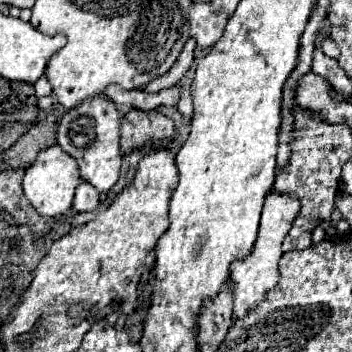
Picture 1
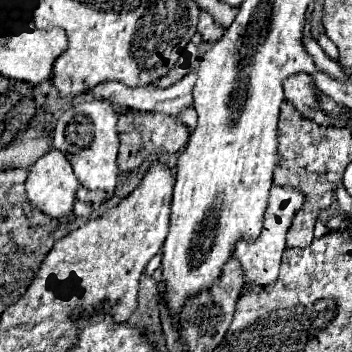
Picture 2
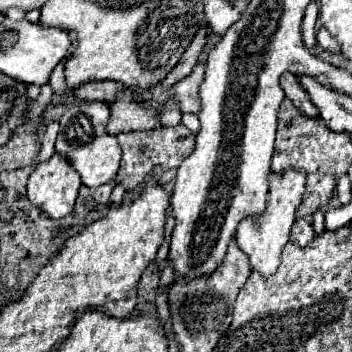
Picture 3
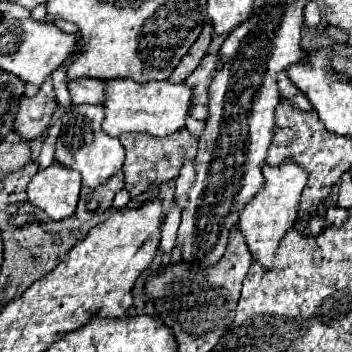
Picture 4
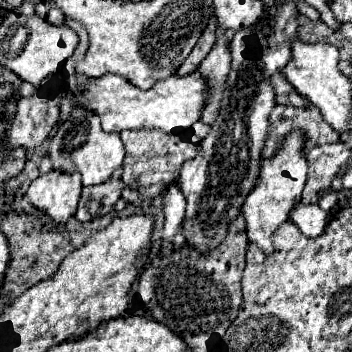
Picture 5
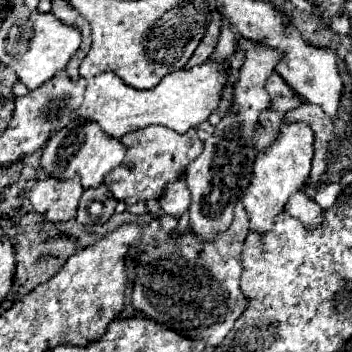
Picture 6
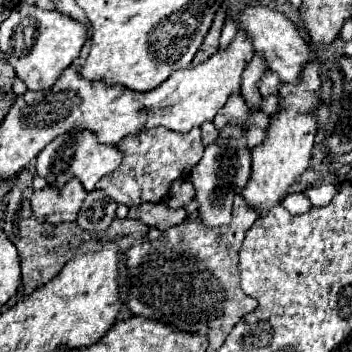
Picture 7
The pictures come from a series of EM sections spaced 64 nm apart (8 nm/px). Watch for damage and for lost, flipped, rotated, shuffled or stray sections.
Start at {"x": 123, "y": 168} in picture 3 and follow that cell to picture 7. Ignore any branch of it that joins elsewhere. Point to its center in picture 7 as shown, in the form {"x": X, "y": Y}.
{"x": 153, "y": 161}

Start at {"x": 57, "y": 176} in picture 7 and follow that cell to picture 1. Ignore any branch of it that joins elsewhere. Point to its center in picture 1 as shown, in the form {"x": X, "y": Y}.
{"x": 90, "y": 133}

